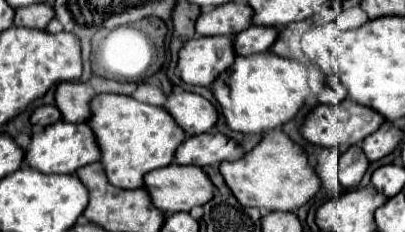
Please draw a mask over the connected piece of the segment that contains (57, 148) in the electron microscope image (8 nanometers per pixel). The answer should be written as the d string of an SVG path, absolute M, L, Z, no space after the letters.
M60 120L52 126L46 126L40 134L32 136L32 142L26 148L24 160L28 166L32 166L42 174L74 174L78 168L98 162L100 150L88 124L70 124Z

